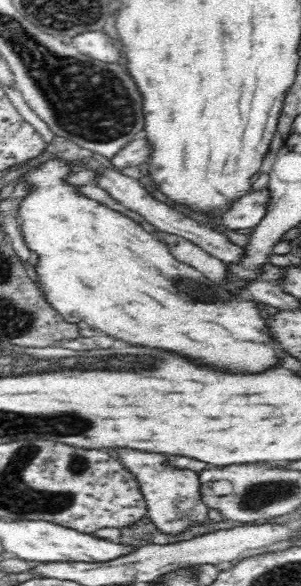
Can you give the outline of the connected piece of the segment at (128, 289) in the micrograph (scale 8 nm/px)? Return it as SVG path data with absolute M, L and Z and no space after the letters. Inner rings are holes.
M89 157L77 163L47 159L19 177L19 182L26 185L26 192L18 199L18 229L28 249L38 255L38 262L34 266L37 283L61 317L69 323L93 325L123 341L171 349L181 355L203 359L211 365L245 371L261 371L273 365L277 355L283 353L275 349L255 300L238 296L231 300L220 284L177 260L169 246L155 234L143 229L129 216L83 195L77 184L69 182L69 175L75 173L79 165L89 167L89 163ZM117 307L133 309L111 311ZM135 313L139 313L137 319L131 317Z

